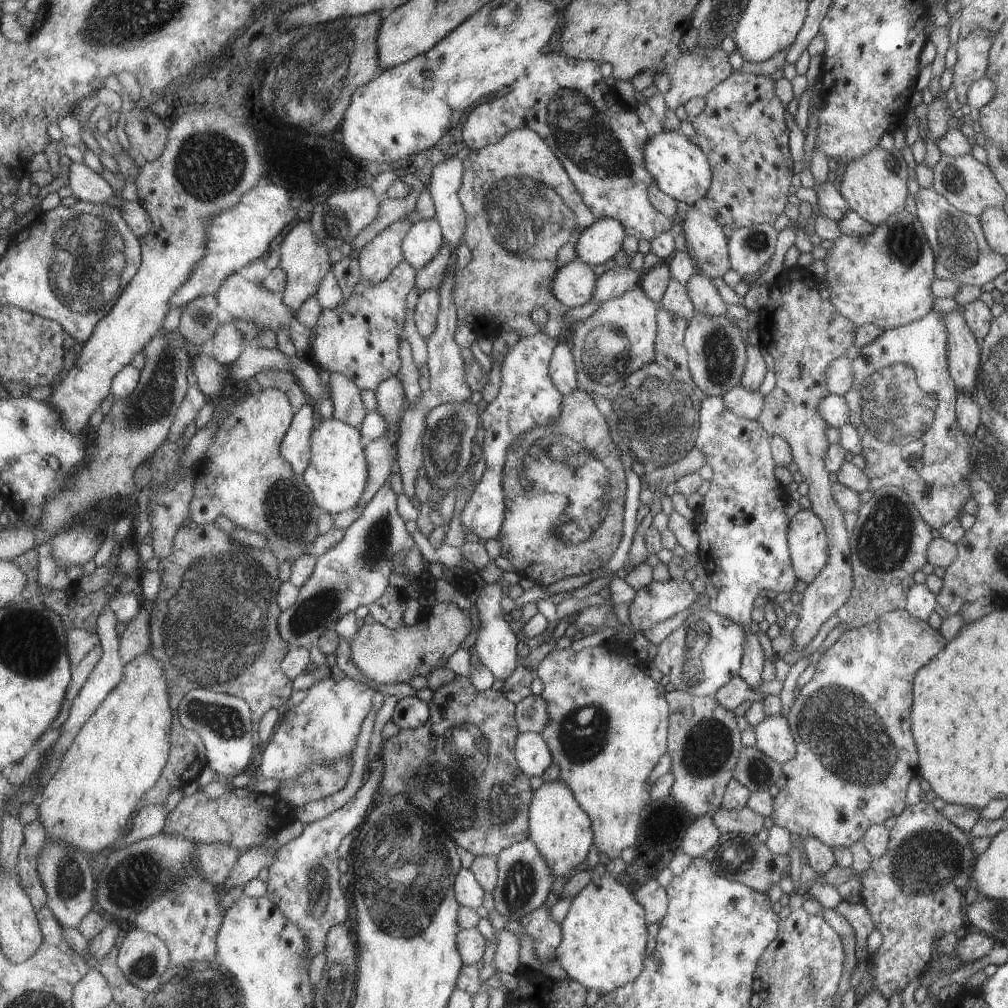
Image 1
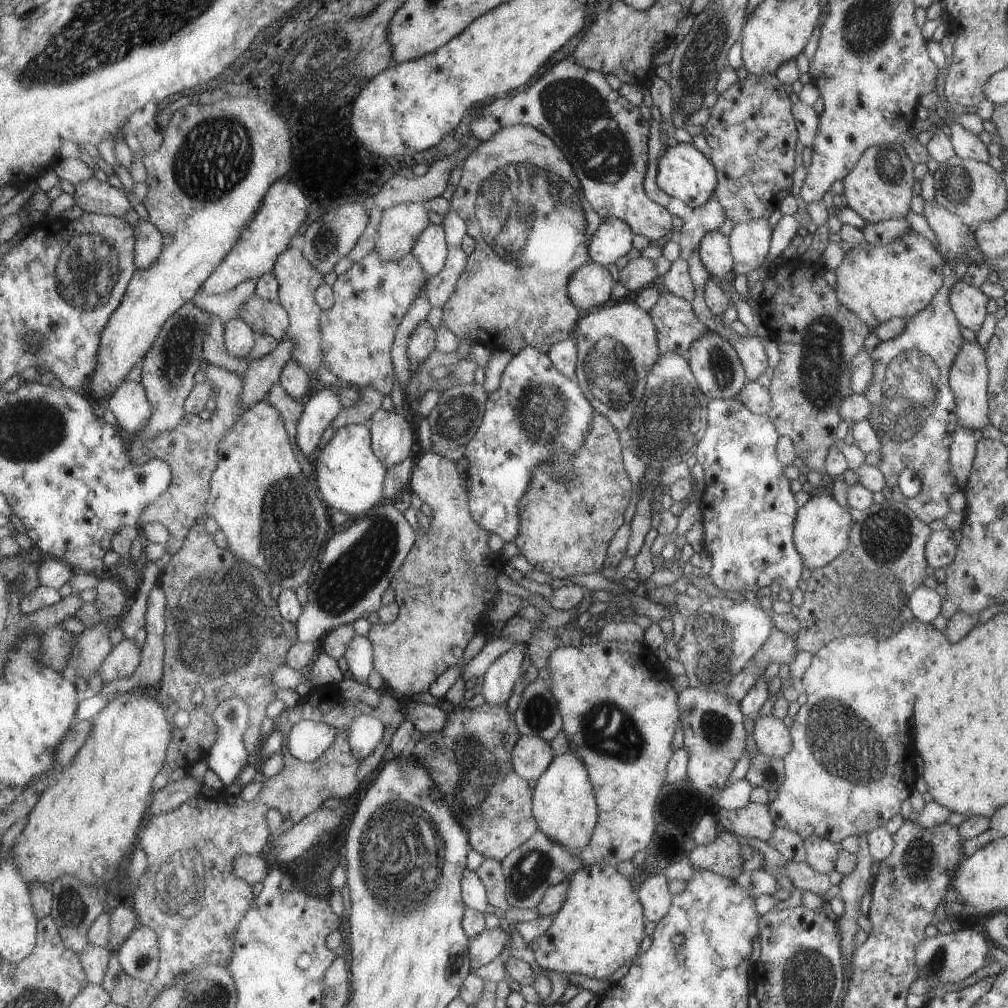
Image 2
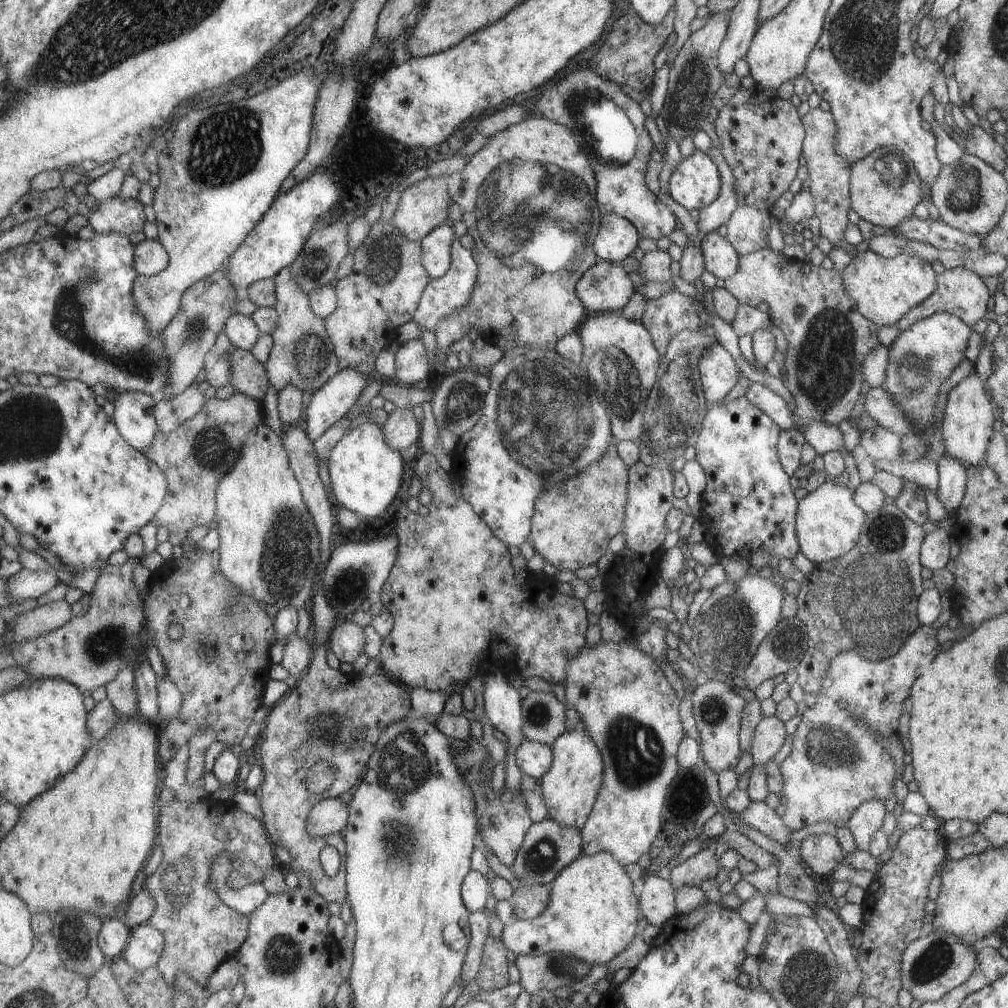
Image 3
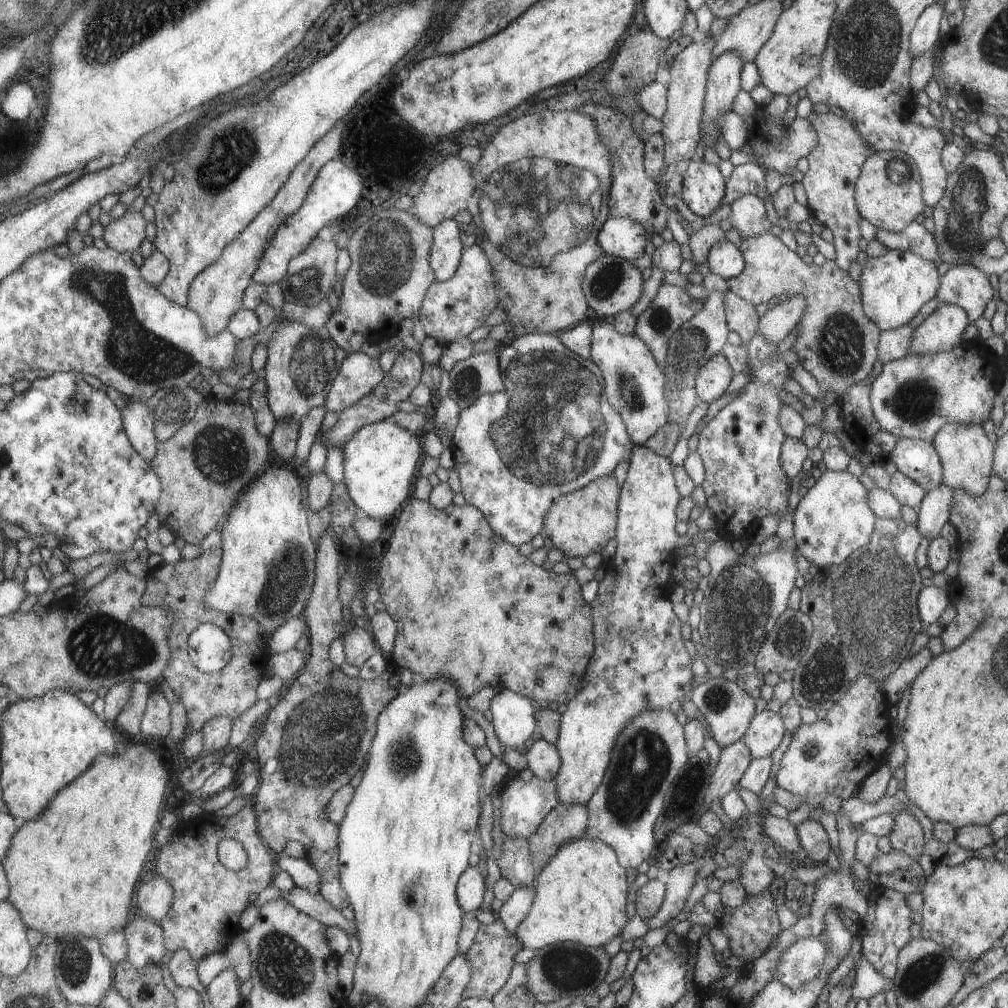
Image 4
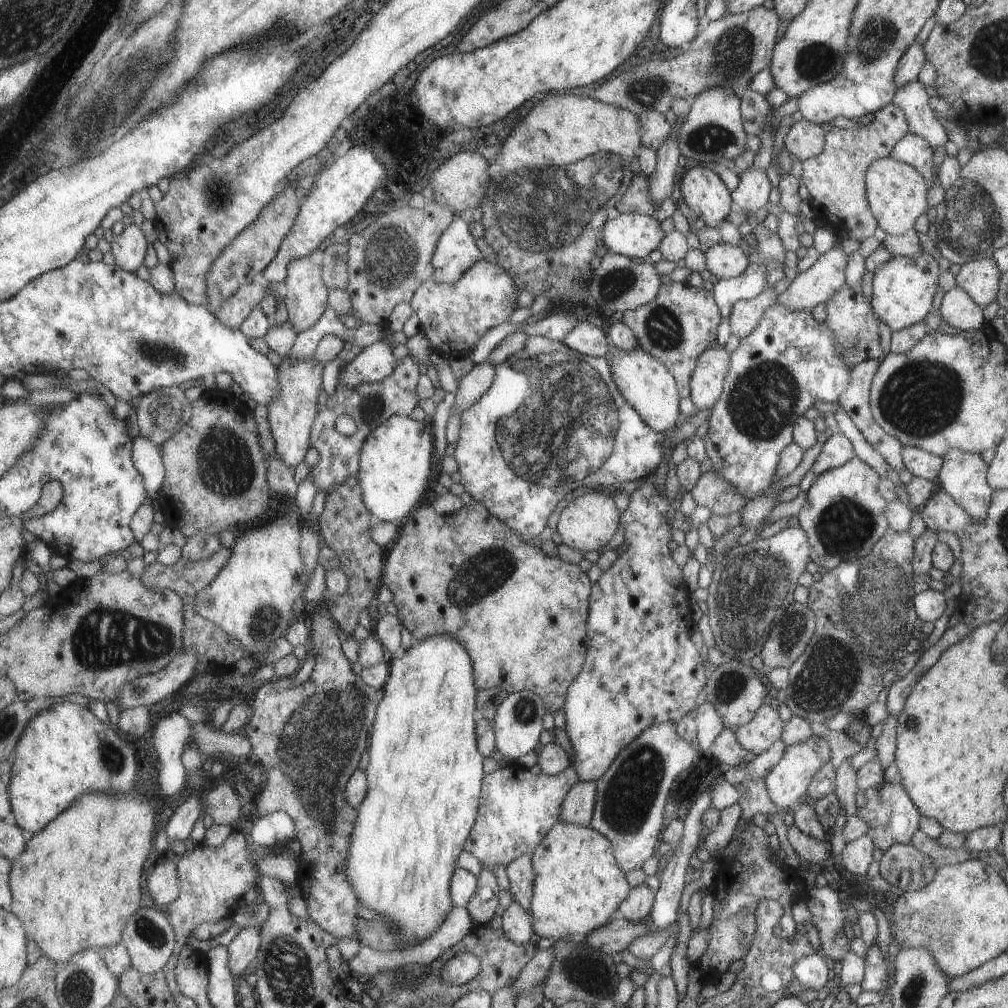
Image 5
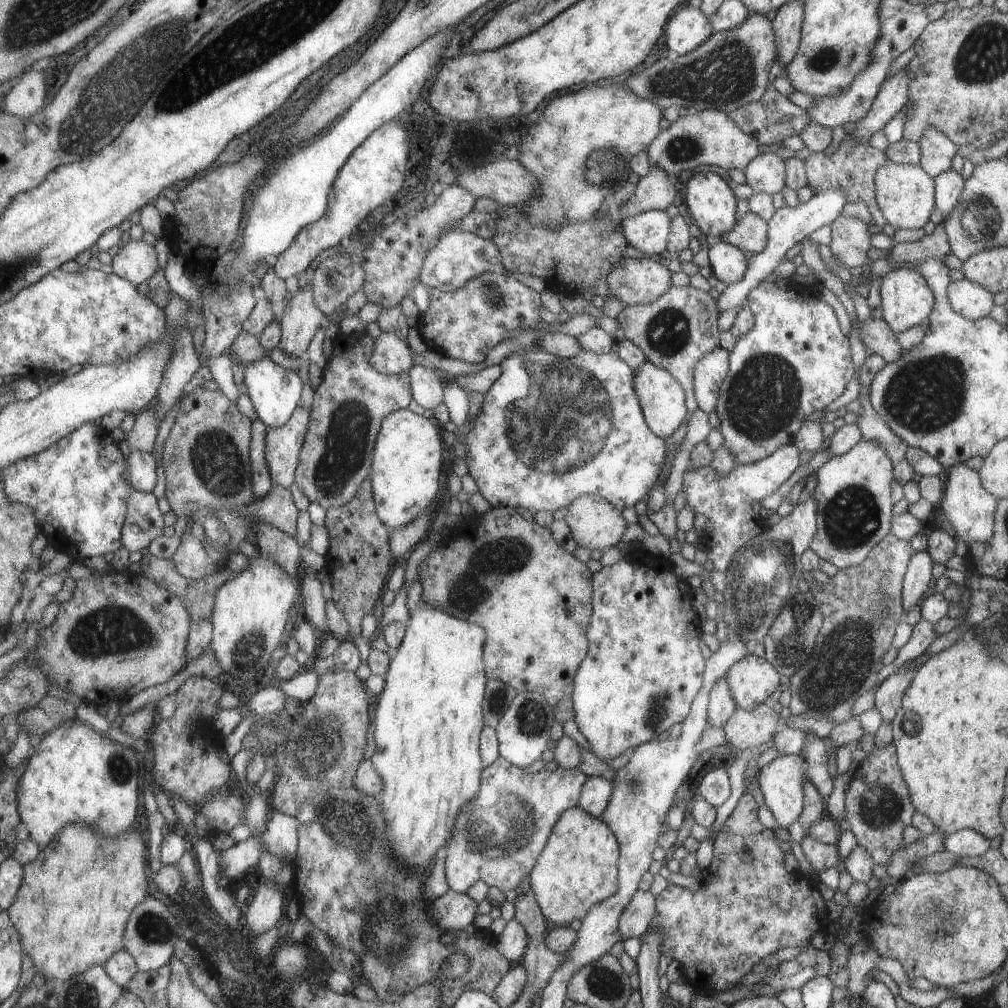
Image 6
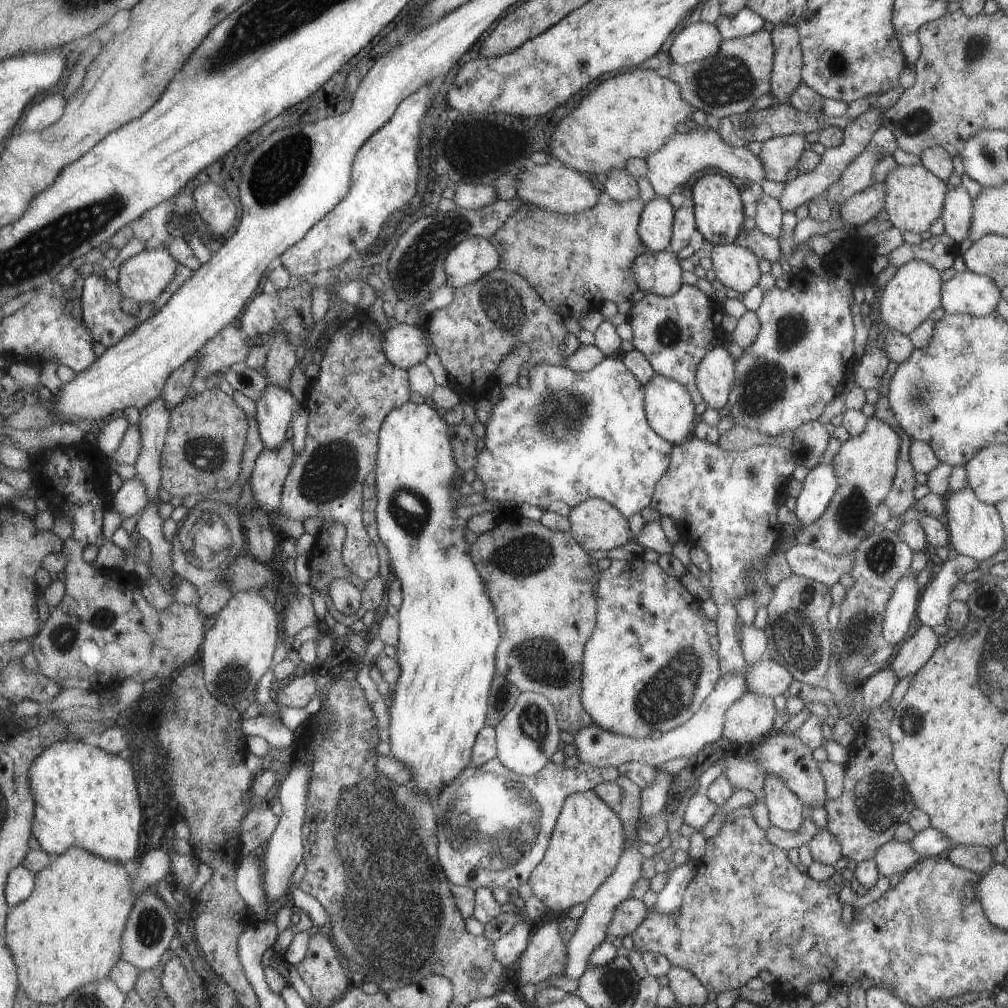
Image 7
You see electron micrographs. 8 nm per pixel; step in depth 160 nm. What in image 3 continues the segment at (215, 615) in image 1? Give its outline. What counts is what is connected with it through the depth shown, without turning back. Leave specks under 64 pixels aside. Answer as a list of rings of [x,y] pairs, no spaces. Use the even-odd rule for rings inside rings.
[[[187,539],[182,542],[181,547],[183,554],[180,557],[166,559],[165,563],[151,574],[149,595],[144,602],[144,624],[153,636],[165,674],[178,684],[179,692],[183,694],[179,714],[166,724],[158,736],[162,766],[173,760],[181,746],[189,746],[191,739],[200,729],[213,729],[218,733],[217,741],[227,747],[243,742],[243,738],[247,736],[247,728],[254,723],[257,708],[263,705],[262,696],[270,679],[273,664],[269,659],[269,650],[278,640],[275,618],[267,614],[267,605],[253,595],[247,596],[241,593],[241,590],[233,588],[232,582],[221,570],[222,552],[219,548],[207,550],[193,547]],[[171,624],[179,624],[183,630],[182,637],[176,641],[169,639]],[[210,637],[216,639],[216,648],[219,650],[219,657],[212,661],[200,653],[202,643]]]

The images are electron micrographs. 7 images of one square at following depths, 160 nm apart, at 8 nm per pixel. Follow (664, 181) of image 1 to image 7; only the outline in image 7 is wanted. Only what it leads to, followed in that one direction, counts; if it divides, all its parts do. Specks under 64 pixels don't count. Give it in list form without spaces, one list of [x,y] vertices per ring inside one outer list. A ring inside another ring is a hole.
[[[705,174],[691,188],[696,229],[712,245],[733,243],[743,224],[743,204],[739,200],[739,190],[729,182],[729,178],[719,174]]]

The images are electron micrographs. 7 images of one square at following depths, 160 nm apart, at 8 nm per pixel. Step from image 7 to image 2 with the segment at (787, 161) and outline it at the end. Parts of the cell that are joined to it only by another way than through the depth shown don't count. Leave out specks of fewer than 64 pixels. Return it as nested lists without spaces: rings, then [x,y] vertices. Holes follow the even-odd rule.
[[[765,219],[733,225],[727,238],[735,276],[745,275],[761,265],[770,245],[772,226]]]

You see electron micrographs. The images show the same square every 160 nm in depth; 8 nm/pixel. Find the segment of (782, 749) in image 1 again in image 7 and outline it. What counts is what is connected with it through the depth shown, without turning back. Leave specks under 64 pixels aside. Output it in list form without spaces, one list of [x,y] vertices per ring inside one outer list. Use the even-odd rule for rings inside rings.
[[[745,692],[724,712],[724,730],[721,736],[739,744],[751,742],[751,740],[757,740],[759,736],[763,736],[765,732],[771,732],[773,720],[775,720],[775,706],[773,706],[771,697]]]

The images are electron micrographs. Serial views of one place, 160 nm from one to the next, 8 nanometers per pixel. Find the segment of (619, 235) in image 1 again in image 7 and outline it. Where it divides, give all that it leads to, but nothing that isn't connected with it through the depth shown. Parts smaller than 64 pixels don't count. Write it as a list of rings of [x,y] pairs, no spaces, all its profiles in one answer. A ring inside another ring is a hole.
[[[655,196],[645,204],[636,230],[641,242],[649,252],[667,250],[672,236],[672,218],[675,211],[669,205],[667,198]]]

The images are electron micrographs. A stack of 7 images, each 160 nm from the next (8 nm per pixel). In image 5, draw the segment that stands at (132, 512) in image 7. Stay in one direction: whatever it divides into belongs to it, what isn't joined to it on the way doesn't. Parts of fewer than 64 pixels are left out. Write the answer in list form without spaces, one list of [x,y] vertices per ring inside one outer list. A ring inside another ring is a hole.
[[[138,434],[134,438],[132,457],[137,470],[140,470],[145,477],[150,500],[157,500],[166,477],[166,466],[160,446],[156,445],[150,438]]]

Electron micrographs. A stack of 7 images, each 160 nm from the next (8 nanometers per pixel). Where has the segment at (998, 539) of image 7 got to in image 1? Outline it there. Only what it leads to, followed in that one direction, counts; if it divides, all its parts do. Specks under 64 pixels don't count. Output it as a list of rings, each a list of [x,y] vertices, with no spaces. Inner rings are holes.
[[[961,308],[944,313],[948,334],[948,367],[957,390],[971,394],[979,370],[980,343],[967,328]]]

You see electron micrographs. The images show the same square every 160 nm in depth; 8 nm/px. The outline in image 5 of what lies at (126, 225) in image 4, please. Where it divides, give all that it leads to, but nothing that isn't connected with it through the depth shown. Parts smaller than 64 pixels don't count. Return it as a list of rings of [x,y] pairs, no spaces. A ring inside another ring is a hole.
[[[132,222],[125,226],[120,235],[113,238],[111,252],[119,266],[133,272],[143,264],[143,260],[147,256],[147,246],[149,244],[143,228]]]

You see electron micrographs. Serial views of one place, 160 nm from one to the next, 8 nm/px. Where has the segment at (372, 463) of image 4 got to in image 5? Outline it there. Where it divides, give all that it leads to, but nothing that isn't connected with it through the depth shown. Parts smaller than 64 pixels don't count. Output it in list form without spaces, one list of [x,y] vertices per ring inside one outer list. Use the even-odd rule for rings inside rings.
[[[393,415],[383,425],[377,427],[364,442],[360,456],[360,483],[367,508],[372,512],[375,520],[401,524],[412,510],[421,506],[421,498],[429,488],[431,472],[433,472],[434,435],[427,430],[422,421]]]

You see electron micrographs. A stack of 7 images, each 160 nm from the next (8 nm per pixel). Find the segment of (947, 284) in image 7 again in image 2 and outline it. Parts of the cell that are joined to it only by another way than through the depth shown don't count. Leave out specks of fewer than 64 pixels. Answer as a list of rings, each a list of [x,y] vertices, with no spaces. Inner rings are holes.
[[[941,290],[937,298],[932,298],[919,313],[906,320],[904,329],[896,337],[879,341],[869,352],[873,363],[872,377],[861,393],[871,403],[871,412],[866,419],[874,427],[880,444],[877,450],[880,454],[877,470],[884,476],[881,494],[887,500],[904,502],[924,523],[942,519],[951,511],[947,506],[947,498],[959,490],[951,471],[951,442],[957,422],[955,395],[948,383],[952,362],[963,344],[959,327],[955,311],[951,303],[947,302],[947,290]],[[904,468],[911,470],[920,480],[920,490],[913,497],[906,497],[897,487],[897,475]]]

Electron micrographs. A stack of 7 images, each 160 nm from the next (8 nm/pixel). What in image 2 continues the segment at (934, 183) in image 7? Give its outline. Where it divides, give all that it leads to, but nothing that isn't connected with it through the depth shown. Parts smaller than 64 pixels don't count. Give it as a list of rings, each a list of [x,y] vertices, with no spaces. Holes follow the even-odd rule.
[[[899,143],[873,145],[865,149],[858,158],[851,172],[842,178],[843,197],[847,207],[852,208],[864,221],[876,223],[889,219],[903,219],[909,212],[909,200],[913,192],[913,165],[911,159],[905,156]]]

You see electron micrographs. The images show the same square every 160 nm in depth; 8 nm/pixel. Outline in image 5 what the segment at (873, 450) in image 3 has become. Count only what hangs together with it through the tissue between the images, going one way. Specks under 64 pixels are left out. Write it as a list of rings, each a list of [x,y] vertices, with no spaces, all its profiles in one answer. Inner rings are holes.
[[[902,445],[900,455],[904,468],[913,477],[921,477],[922,479],[936,482],[936,477],[942,465],[942,457],[911,445]]]

